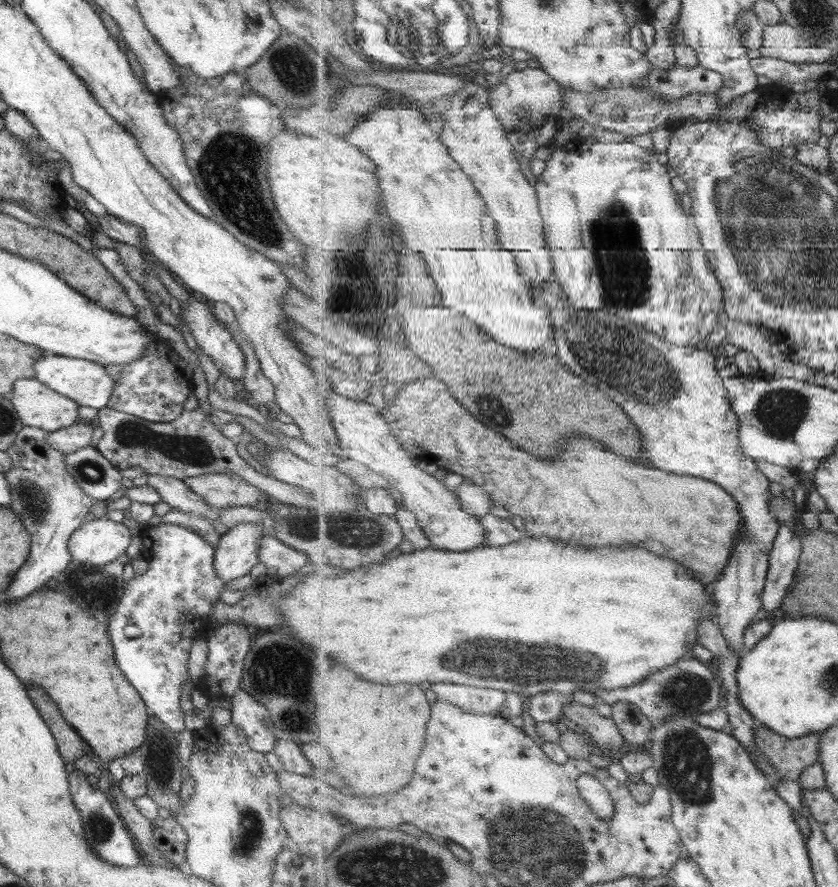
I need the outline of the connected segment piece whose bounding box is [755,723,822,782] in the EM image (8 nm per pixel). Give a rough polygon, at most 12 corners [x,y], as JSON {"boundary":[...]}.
{"boundary":[[761,723],[762,754],[787,781],[820,760],[821,734],[787,738]]}

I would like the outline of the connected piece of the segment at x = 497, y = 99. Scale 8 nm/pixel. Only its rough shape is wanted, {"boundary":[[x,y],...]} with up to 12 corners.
{"boundary":[[540,67],[495,85],[491,108],[523,174],[565,123],[566,90]]}

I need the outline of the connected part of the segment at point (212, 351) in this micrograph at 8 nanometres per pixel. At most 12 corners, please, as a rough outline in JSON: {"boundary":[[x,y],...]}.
{"boundary":[[202,301],[180,307],[183,323],[215,368],[241,380],[246,358]]}

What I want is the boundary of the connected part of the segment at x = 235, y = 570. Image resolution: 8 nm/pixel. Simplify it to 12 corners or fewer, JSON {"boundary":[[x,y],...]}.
{"boundary":[[261,522],[221,534],[213,570],[226,585],[258,563]]}

